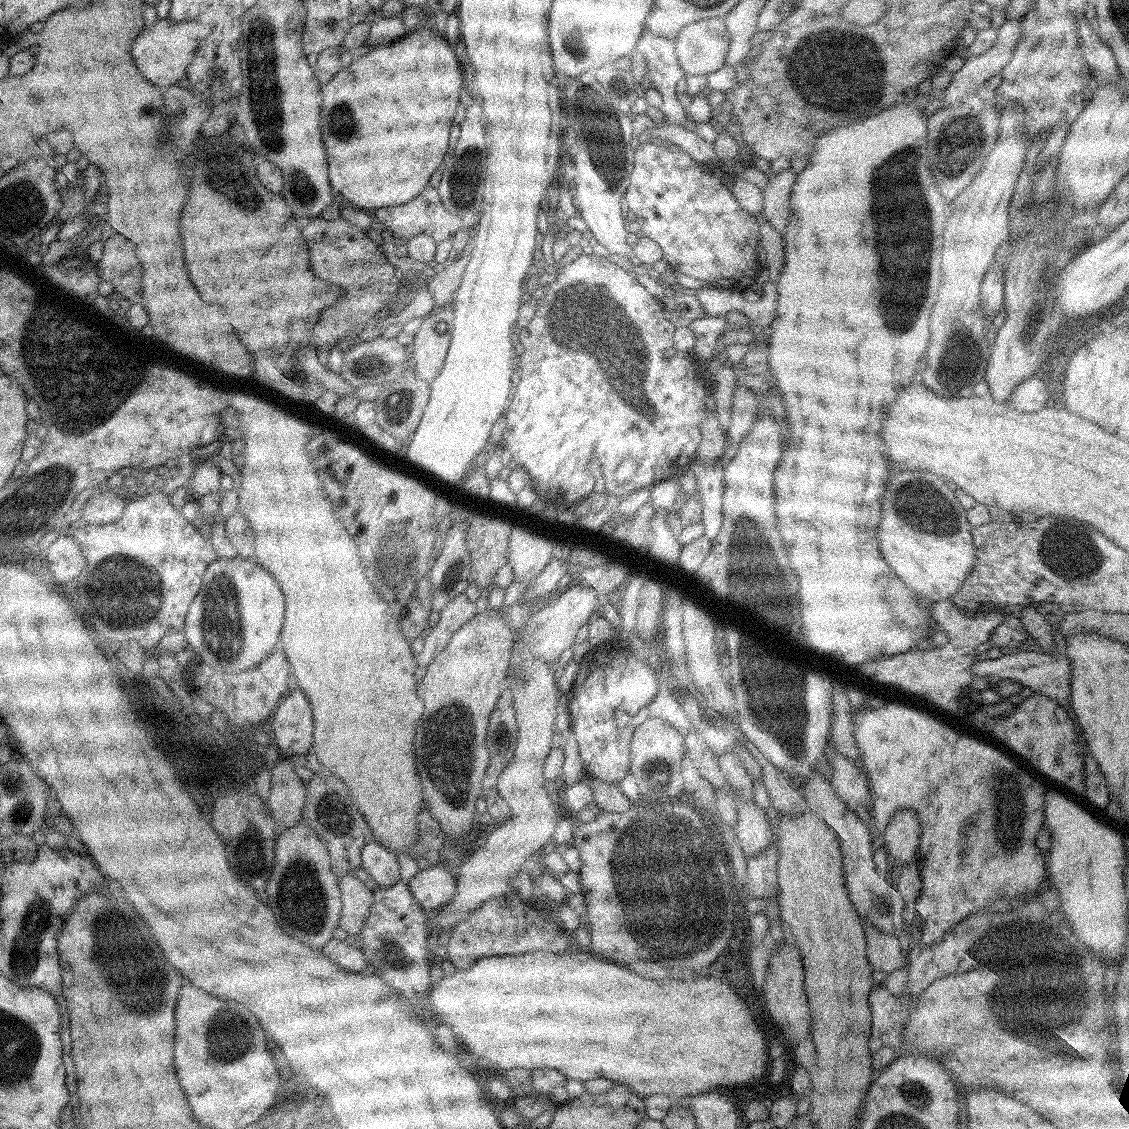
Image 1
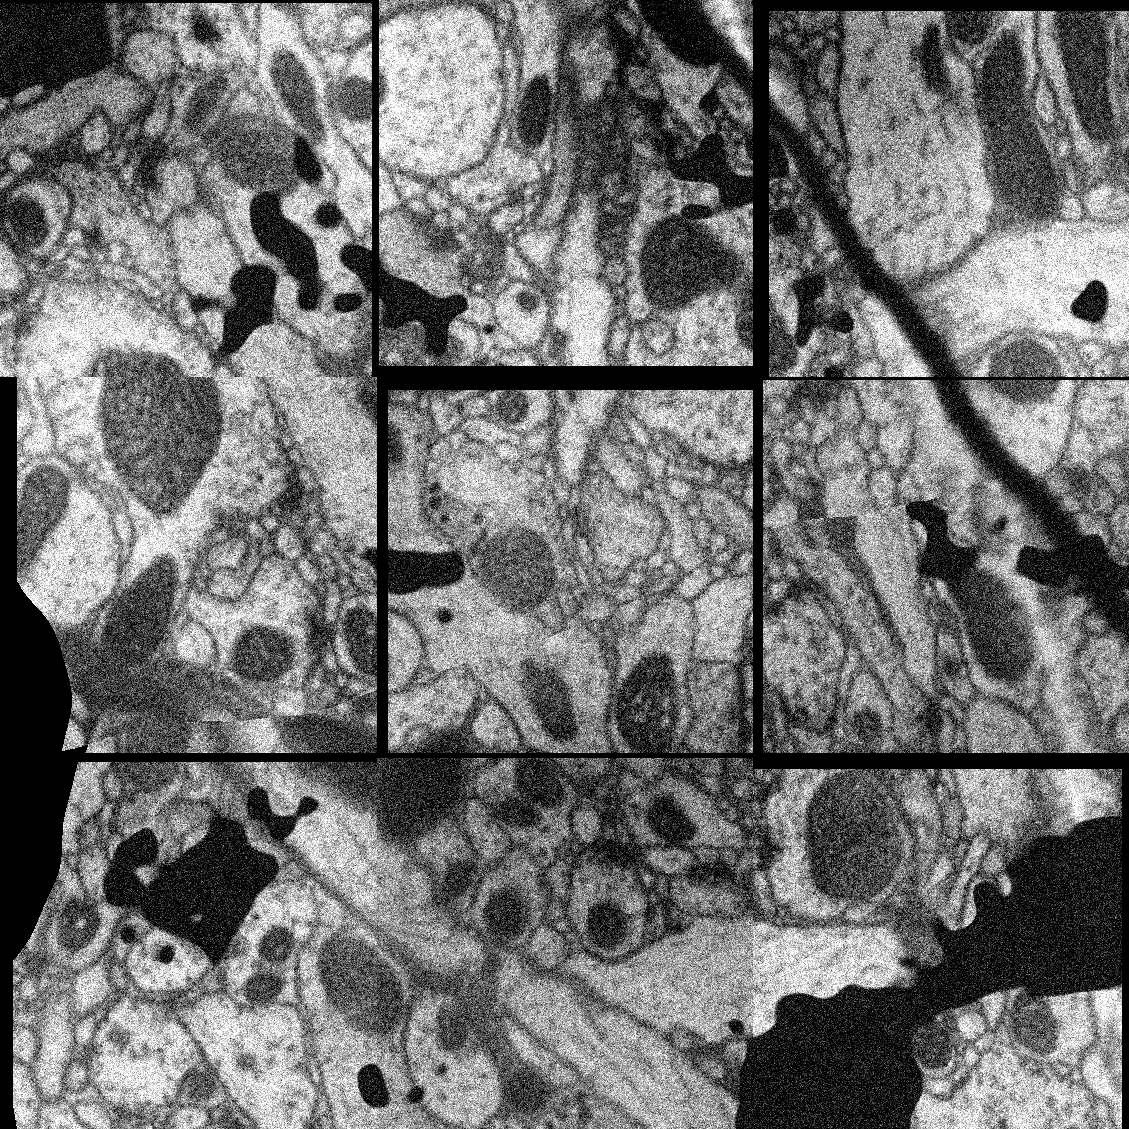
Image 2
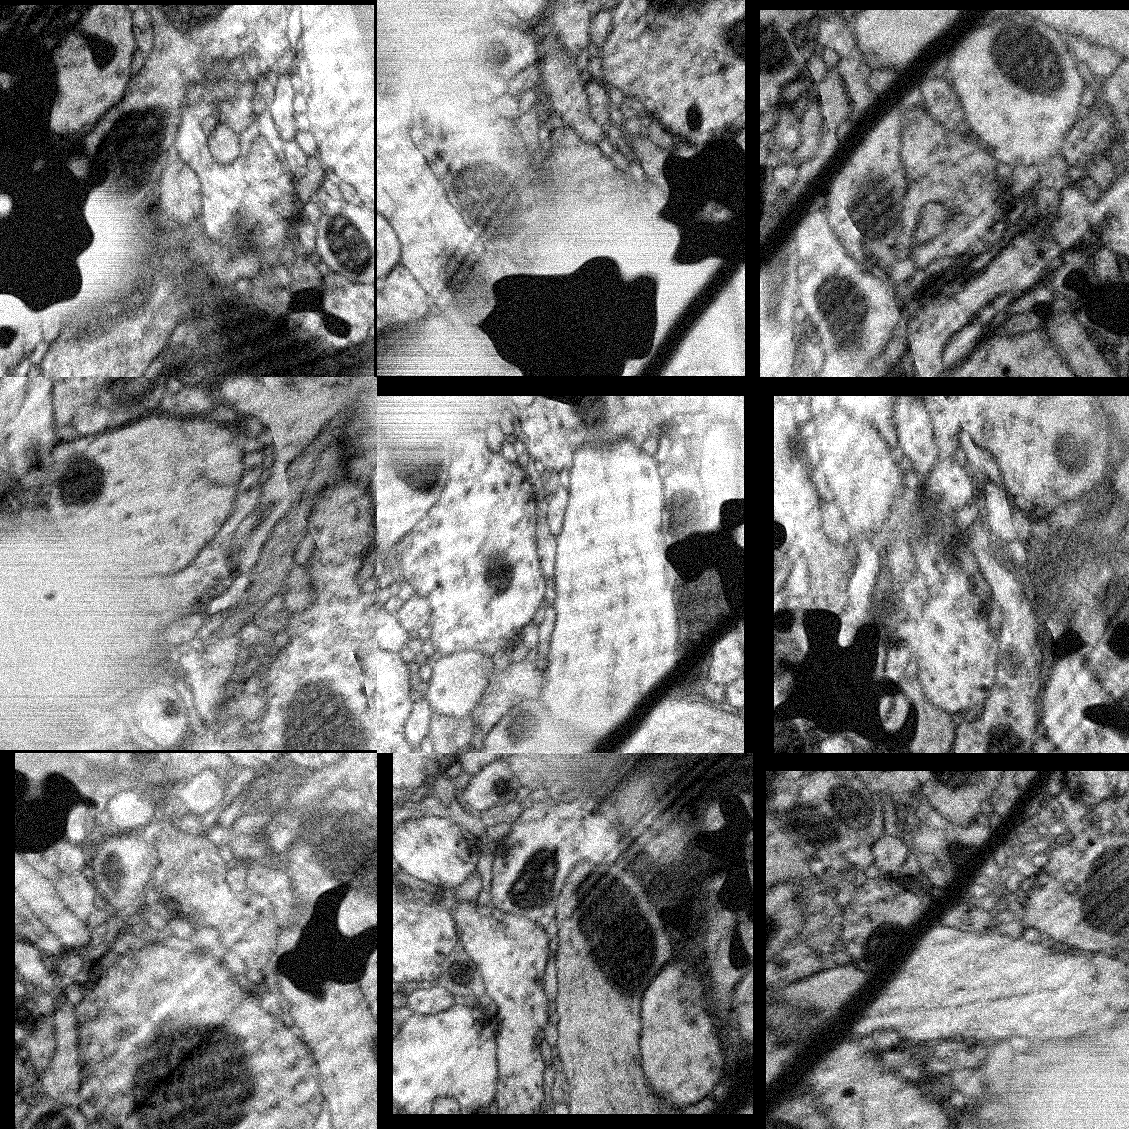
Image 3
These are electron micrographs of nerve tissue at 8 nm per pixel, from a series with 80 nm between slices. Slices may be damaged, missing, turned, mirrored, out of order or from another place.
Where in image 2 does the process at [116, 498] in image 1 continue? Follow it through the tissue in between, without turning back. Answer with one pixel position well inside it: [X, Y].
[228, 586]

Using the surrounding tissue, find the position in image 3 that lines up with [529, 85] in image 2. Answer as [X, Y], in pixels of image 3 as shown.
[257, 509]

